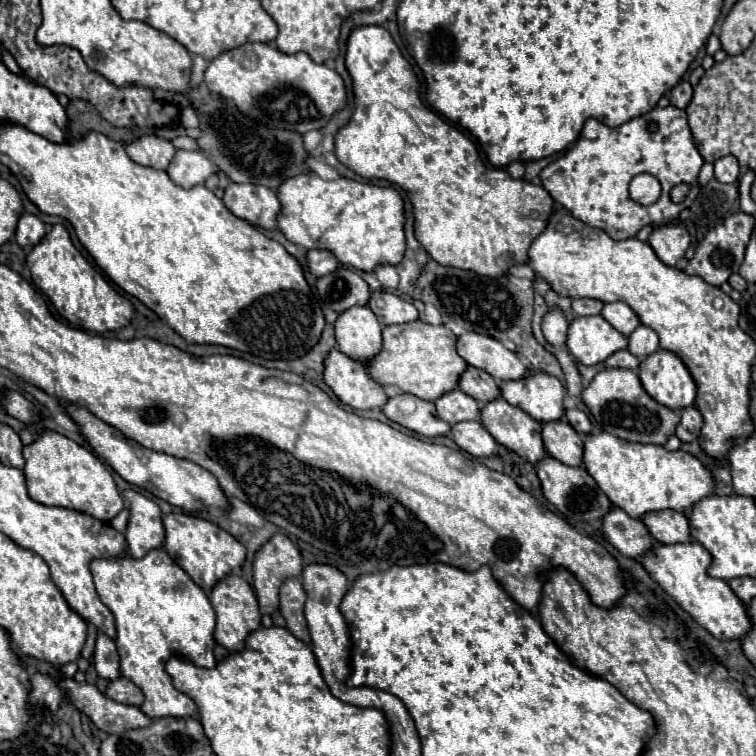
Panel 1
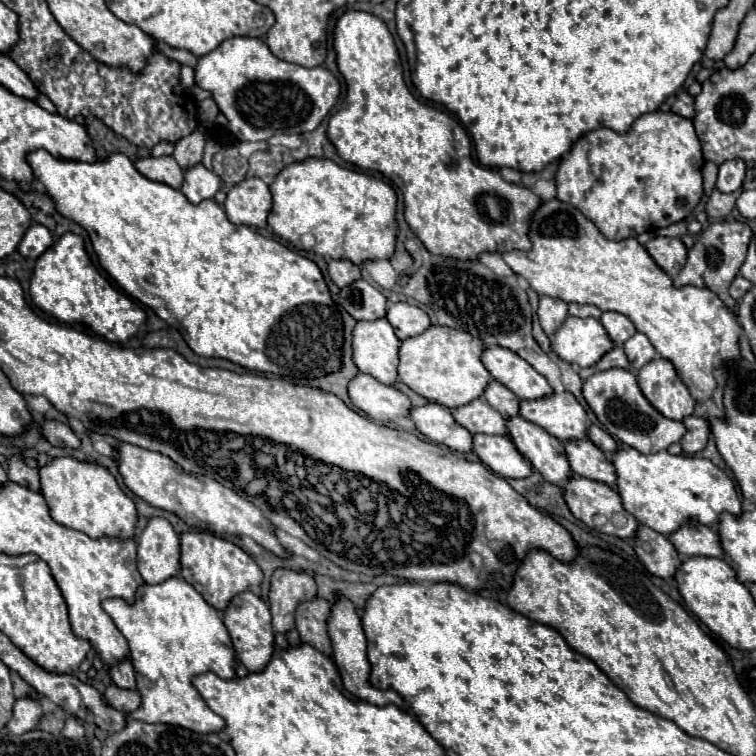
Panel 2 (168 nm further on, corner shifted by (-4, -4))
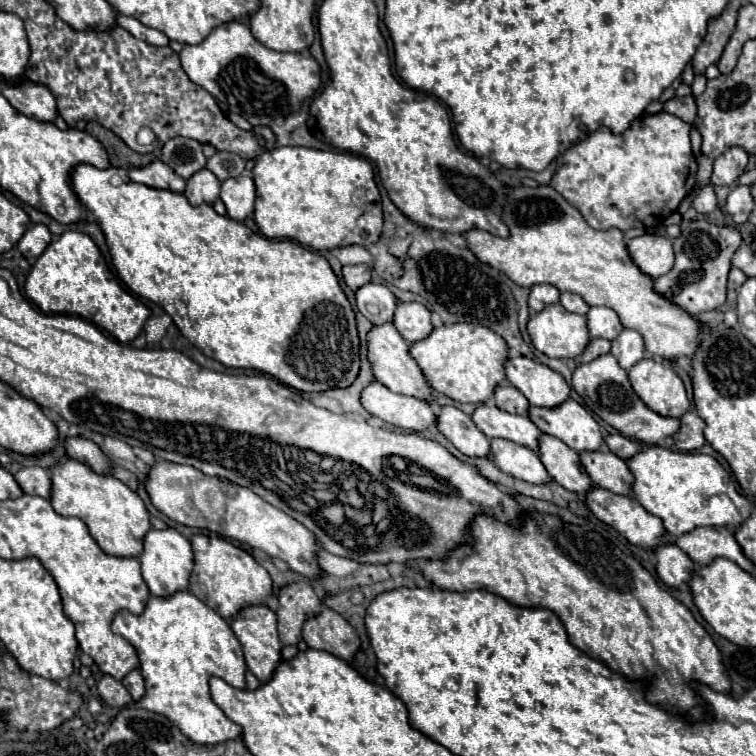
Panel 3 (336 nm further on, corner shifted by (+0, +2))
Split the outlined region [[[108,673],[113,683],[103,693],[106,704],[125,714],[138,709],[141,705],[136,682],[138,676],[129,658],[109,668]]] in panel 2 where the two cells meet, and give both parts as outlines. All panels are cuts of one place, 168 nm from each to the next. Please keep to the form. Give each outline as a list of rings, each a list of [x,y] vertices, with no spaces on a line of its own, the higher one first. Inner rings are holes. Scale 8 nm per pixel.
[[[129,658],[118,663],[115,667],[109,668],[108,673],[113,684],[116,684],[120,689],[137,690],[136,679],[138,676],[135,674],[135,669]]]
[[[112,683],[106,687],[103,694],[106,704],[121,713],[131,713],[141,705],[141,696],[138,690],[120,689]]]

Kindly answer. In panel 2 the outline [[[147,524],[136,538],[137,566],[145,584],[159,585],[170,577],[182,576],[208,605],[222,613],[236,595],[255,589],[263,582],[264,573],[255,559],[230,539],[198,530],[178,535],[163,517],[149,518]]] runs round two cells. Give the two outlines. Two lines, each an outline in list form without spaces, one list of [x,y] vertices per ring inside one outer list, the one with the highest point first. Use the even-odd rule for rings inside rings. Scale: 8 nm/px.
[[[163,517],[149,518],[147,524],[147,527],[136,538],[137,566],[145,584],[159,585],[170,577],[179,576],[181,571],[181,539],[180,535],[174,531],[174,527]]]
[[[189,530],[180,534],[181,571],[179,576],[192,585],[208,605],[224,612],[236,595],[257,588],[264,579],[262,569],[255,559],[245,553],[230,539],[218,537],[210,532]]]

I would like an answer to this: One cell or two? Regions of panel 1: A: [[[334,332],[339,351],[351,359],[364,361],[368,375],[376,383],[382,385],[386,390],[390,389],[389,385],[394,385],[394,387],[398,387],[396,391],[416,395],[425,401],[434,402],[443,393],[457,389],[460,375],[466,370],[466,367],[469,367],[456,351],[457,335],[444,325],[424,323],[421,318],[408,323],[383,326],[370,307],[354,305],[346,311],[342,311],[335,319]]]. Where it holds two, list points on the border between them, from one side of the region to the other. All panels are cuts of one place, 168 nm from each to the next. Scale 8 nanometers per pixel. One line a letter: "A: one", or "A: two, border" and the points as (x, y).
A: two, border (383, 326), (381, 328), (380, 347), (372, 356), (364, 361)

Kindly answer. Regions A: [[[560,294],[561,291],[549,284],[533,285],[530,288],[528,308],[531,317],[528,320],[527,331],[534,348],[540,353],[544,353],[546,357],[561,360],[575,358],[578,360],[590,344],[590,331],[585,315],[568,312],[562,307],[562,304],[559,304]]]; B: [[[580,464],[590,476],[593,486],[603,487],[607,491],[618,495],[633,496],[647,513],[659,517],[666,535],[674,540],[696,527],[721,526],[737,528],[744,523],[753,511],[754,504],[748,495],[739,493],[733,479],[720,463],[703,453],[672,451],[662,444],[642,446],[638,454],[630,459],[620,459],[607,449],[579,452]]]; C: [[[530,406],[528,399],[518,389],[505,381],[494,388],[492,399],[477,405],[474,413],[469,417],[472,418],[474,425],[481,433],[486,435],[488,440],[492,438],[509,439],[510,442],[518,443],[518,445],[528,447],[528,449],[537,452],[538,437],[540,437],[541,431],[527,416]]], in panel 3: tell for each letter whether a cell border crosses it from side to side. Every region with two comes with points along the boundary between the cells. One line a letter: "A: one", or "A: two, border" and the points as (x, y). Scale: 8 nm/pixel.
A: two, border (558, 303), (548, 304), (531, 314)
B: two, border (626, 460), (625, 464), (633, 478), (630, 488), (632, 494)
C: two, border (492, 399), (503, 410), (526, 415)

